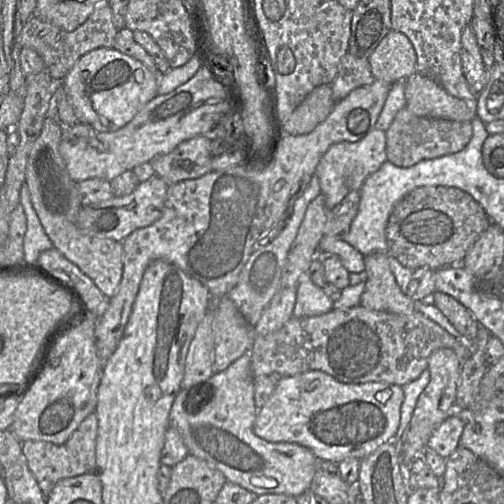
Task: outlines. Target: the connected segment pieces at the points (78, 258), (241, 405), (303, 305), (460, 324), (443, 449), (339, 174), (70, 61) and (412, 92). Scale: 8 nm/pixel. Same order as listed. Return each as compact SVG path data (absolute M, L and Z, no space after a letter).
M47 116L41 133L28 155L25 184L29 190L33 208L53 247L91 278L106 297L111 298L115 295L122 279L122 242L89 236L76 226L78 212L83 206L77 187L78 182L70 177L59 151L62 134L63 128L51 116Z
M246 352L240 358L230 364L225 370L214 373L206 382L194 386L188 390L180 389L170 410L169 423L170 427L175 428L180 433L183 442L189 451L189 454L206 461L210 466L221 471L224 474L226 480L229 482L238 484L239 486L255 493L258 496L262 494L286 494L296 497L308 491L317 469L318 458L312 453L310 449L299 444L289 442L269 442L258 437L253 430L257 413L258 408L254 402L254 375L252 373L251 356L249 352Z
M307 272L298 280L293 317L306 318L325 314L333 309L333 301L315 285Z
M436 290L434 300L434 305L462 336L468 340L476 338L480 323L462 303L454 297Z
M453 414L448 417L430 436L426 447L448 458L458 447L466 425L466 419Z
M373 129L356 142L339 142L330 146L321 157L315 170L315 175L320 183L320 191L325 198L328 210L332 210L350 192L347 187L347 177L354 171L356 165L362 165L363 173L368 177L386 161L386 132L382 130Z
M106 1L99 4L87 20L72 32L60 29L35 13L23 24L20 42L22 47L30 48L42 57L51 77L57 83L63 81L81 56L97 48L113 48L117 32L112 21L111 8Z
M413 73L405 80L406 107L417 116L428 118L448 119L453 121L471 121L476 117L476 100L465 102L462 99L453 97L434 80L419 74Z

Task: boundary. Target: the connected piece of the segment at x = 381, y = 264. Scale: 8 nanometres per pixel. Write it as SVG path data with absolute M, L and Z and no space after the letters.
M375 252L365 257L367 279L359 305L375 311L411 314L414 301L398 286L389 266L387 252Z

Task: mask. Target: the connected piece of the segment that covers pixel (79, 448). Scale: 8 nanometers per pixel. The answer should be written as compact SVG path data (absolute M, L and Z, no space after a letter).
M93 412L89 414L71 434L66 442L56 445L46 441L27 440L21 443L29 469L46 497L54 486L64 478L93 473L96 469L96 441L98 419Z

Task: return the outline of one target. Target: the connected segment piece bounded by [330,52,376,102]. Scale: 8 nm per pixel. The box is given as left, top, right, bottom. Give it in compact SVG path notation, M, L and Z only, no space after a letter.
M347 52L339 63L335 79L330 84L335 102L344 99L354 89L370 85L375 80L369 60L355 57Z

